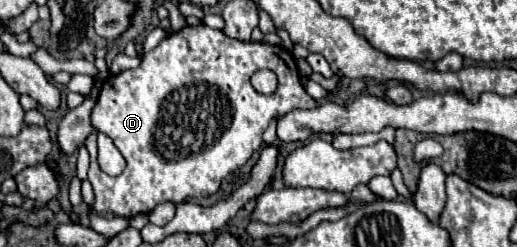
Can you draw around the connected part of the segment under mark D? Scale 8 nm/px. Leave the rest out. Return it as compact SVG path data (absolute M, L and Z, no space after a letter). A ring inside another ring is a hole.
M205 24L185 26L183 30L163 38L135 70L125 70L105 80L97 104L91 114L93 126L107 134L117 150L123 154L127 166L123 174L109 176L97 162L97 136L91 134L85 140L85 148L91 156L89 182L95 192L95 212L111 212L131 218L135 214L147 214L161 202L179 204L185 198L211 196L219 190L223 178L243 166L261 144L261 136L273 118L281 118L295 108L315 108L317 102L305 92L297 70L297 60L283 46L271 46L265 42L241 42L225 36L221 30L213 30ZM257 70L271 70L277 74L277 90L271 96L255 92L251 76Z

